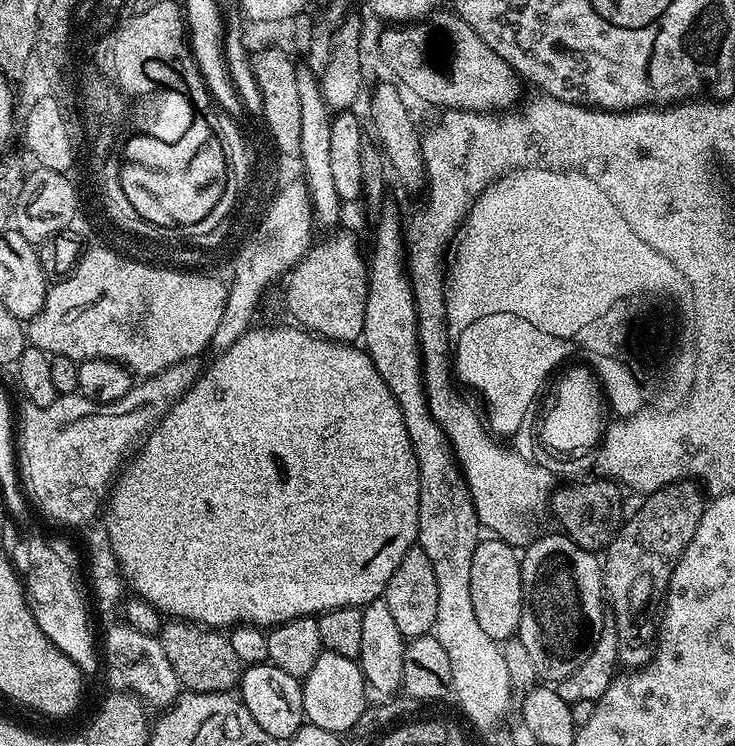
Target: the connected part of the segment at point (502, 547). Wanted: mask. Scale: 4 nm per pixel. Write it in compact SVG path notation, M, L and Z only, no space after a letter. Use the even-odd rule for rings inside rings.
M499 538L481 539L474 550L474 563L470 565L470 598L474 598L474 615L490 638L503 642L519 633L524 599L520 556L513 545Z

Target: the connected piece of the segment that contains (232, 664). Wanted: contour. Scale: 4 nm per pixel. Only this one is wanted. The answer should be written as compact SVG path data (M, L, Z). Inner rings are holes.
M172 618L161 627L158 637L166 650L166 658L170 658L181 685L187 691L232 692L239 685L242 665L223 631Z

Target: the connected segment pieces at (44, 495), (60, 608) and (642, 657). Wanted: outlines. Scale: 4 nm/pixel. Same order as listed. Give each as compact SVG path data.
M201 357L186 359L158 375L141 379L113 403L101 403L79 392L57 395L48 407L34 406L23 399L18 406L17 464L33 503L46 517L60 524L91 523L98 510L103 509L125 458L192 388L203 371L202 361Z
M34 536L24 543L18 542L15 546L12 546L10 559L21 578L21 583L24 585L28 605L34 614L35 621L38 622L39 629L78 666L83 675L90 676L97 670L100 658L99 655L98 658L96 656L98 648L97 645L96 648L94 646L94 636L88 624L88 610L82 588L78 582L78 570L76 568L78 556L73 548L64 540L54 540L50 543L44 538Z
M679 480L670 486L662 486L657 492L647 493L641 500L644 501L641 502L640 509L633 516L631 513L621 523L620 529L616 531L616 535L608 543L602 556L606 604L618 634L620 664L628 670L647 664L654 655L653 641L658 636L657 609L661 607L664 597L668 594L668 583L674 574L674 566L680 561L680 556L686 550L690 538L694 538L698 530L698 522L704 513L706 496L699 484L690 480Z

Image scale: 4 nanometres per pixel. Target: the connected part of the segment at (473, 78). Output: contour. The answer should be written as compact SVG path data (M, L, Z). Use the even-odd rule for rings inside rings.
M445 10L437 11L435 14L419 21L409 22L403 26L388 26L384 33L380 36L380 56L384 59L384 64L397 76L395 79L398 81L399 87L405 93L417 96L420 100L425 100L428 104L433 104L436 110L462 110L463 112L490 112L493 110L505 109L507 104L522 87L522 81L512 67L502 59L494 50L490 50L490 46L486 46L486 42L482 42L482 38L478 38L478 34L474 34L474 30L470 30L470 26L462 17L453 14L451 11L444 12Z

